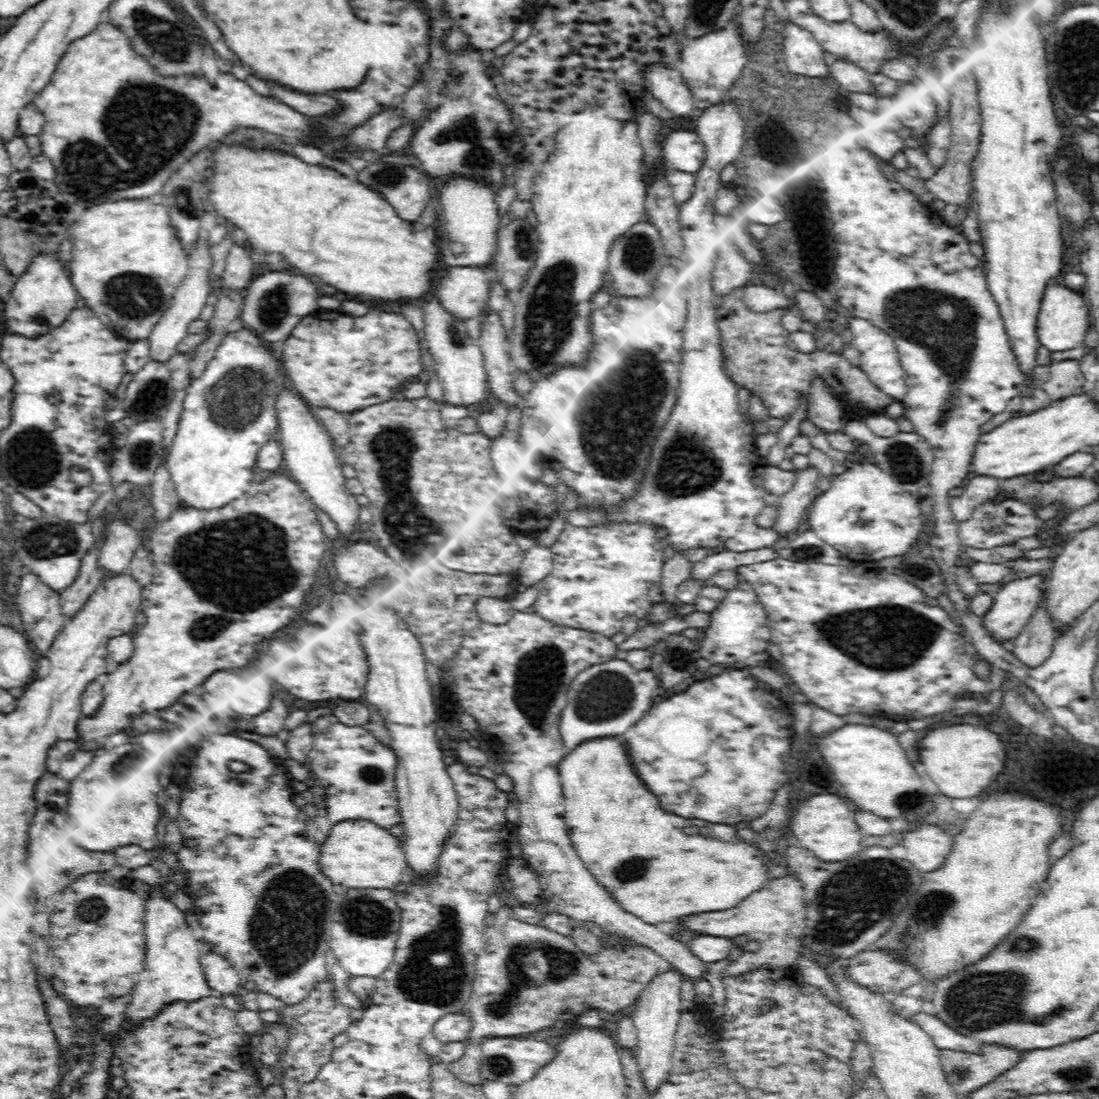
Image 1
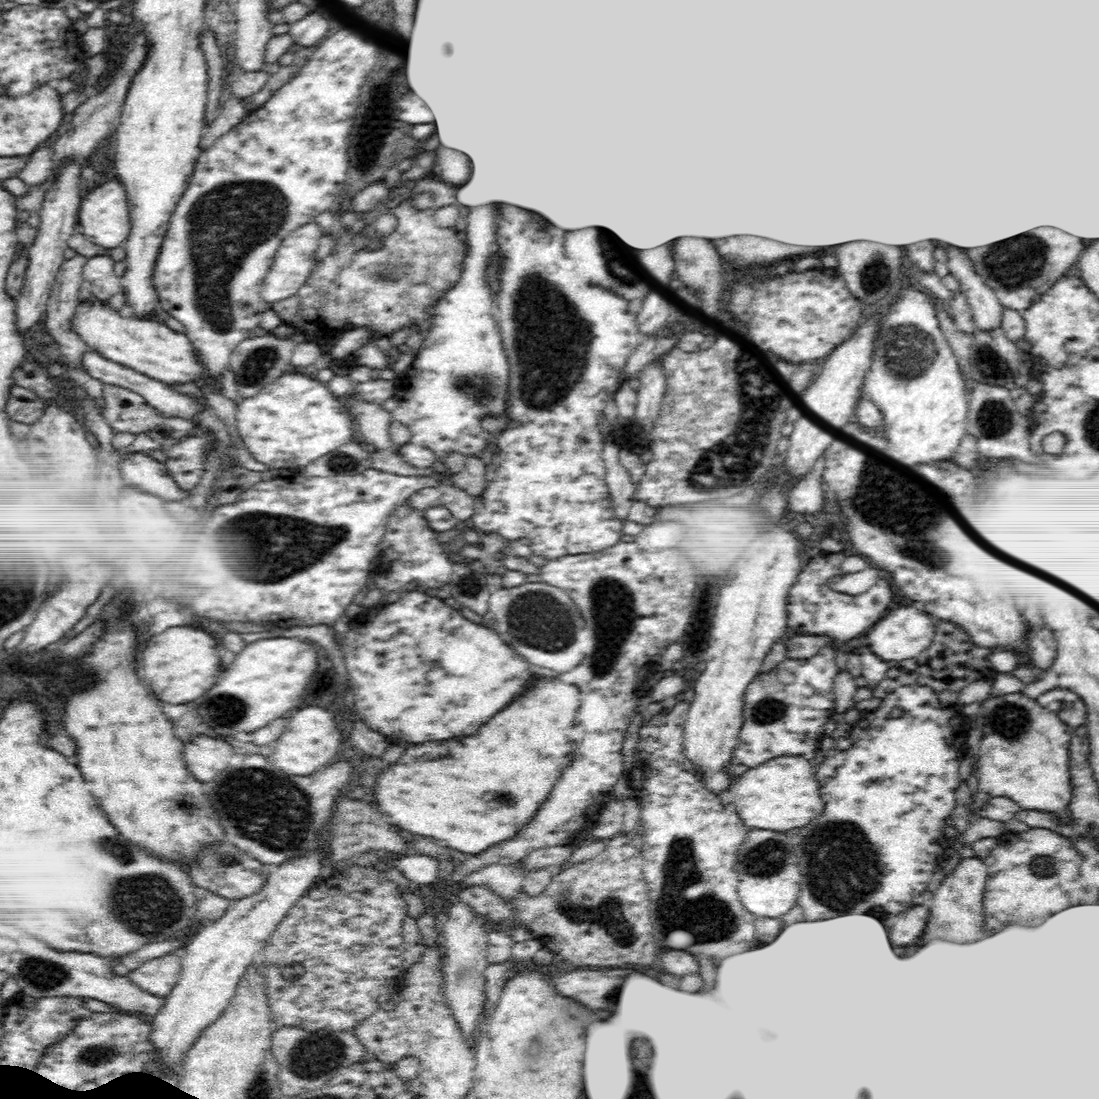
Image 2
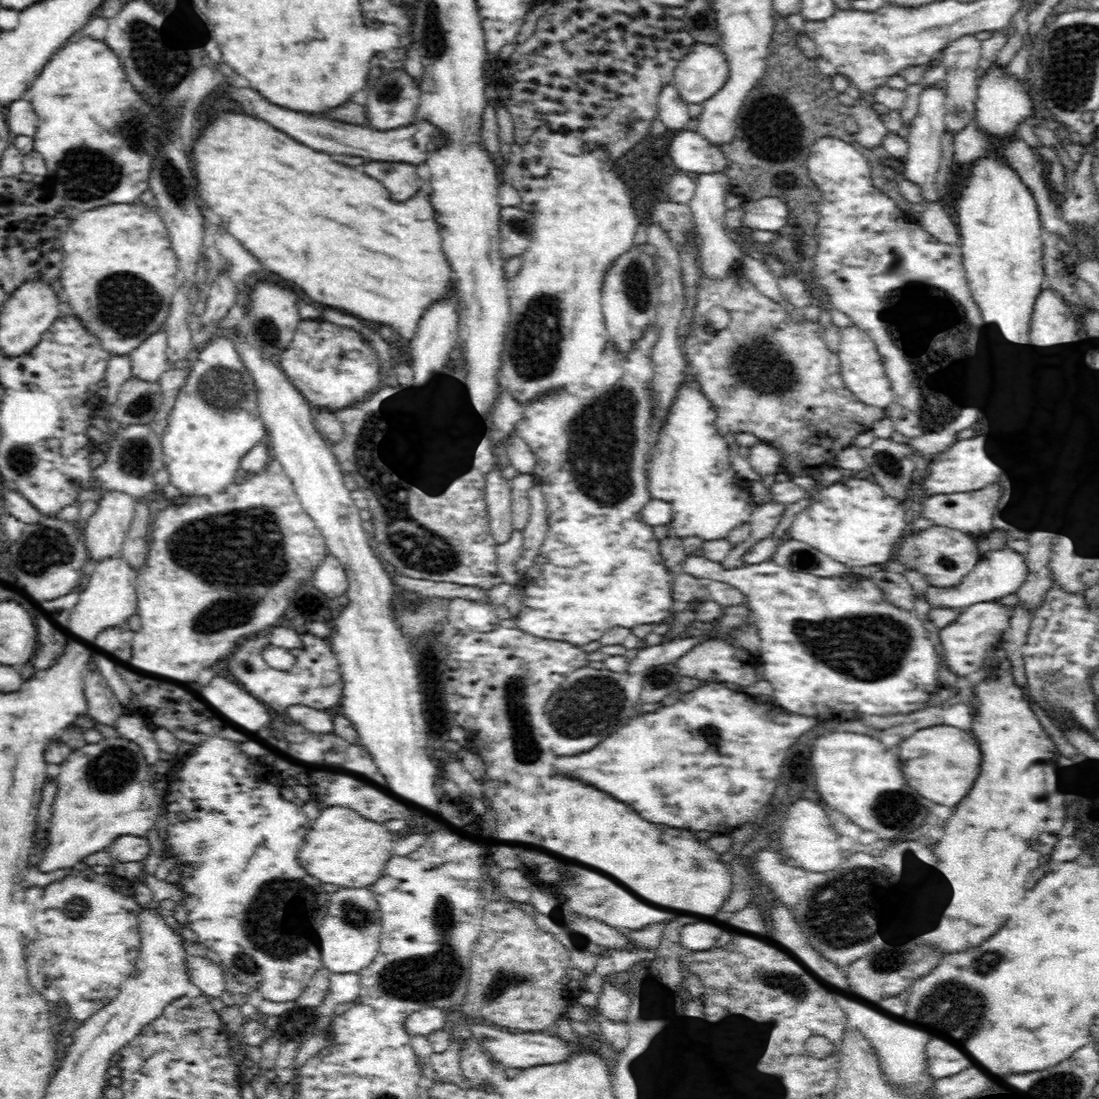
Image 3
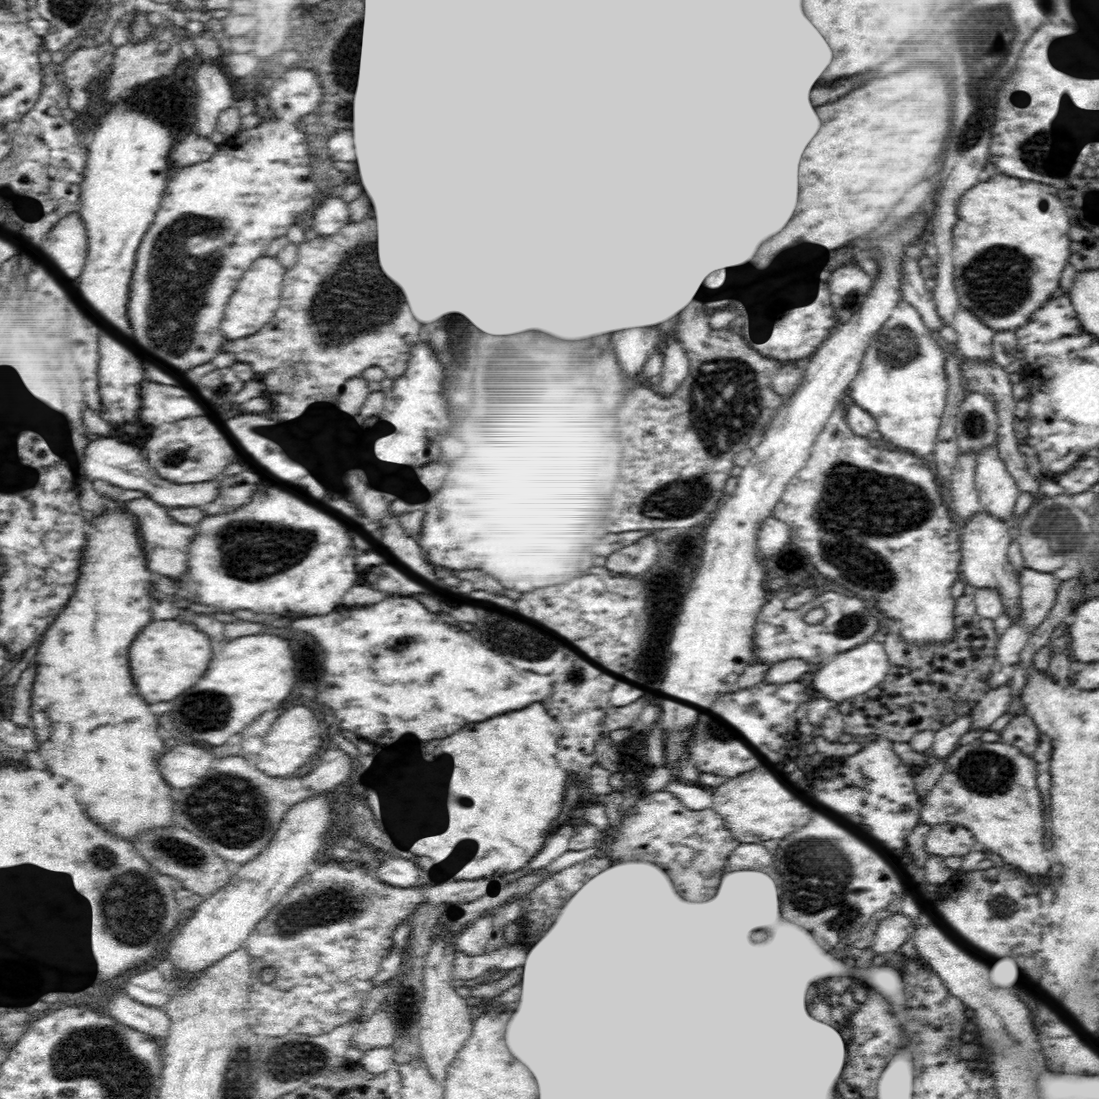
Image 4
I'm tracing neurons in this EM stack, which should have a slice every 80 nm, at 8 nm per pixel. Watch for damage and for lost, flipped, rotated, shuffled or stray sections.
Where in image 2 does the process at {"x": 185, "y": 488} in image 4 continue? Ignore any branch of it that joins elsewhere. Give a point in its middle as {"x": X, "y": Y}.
{"x": 137, "y": 471}

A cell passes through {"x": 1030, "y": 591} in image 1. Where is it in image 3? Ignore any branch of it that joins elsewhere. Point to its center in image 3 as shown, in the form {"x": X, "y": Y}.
{"x": 964, "y": 640}

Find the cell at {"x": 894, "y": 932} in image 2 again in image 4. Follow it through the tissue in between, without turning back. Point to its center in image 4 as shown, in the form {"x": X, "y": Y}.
{"x": 889, "y": 936}

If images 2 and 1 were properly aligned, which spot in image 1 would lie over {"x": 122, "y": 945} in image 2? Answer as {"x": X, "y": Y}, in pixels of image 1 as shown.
{"x": 994, "y": 1041}

